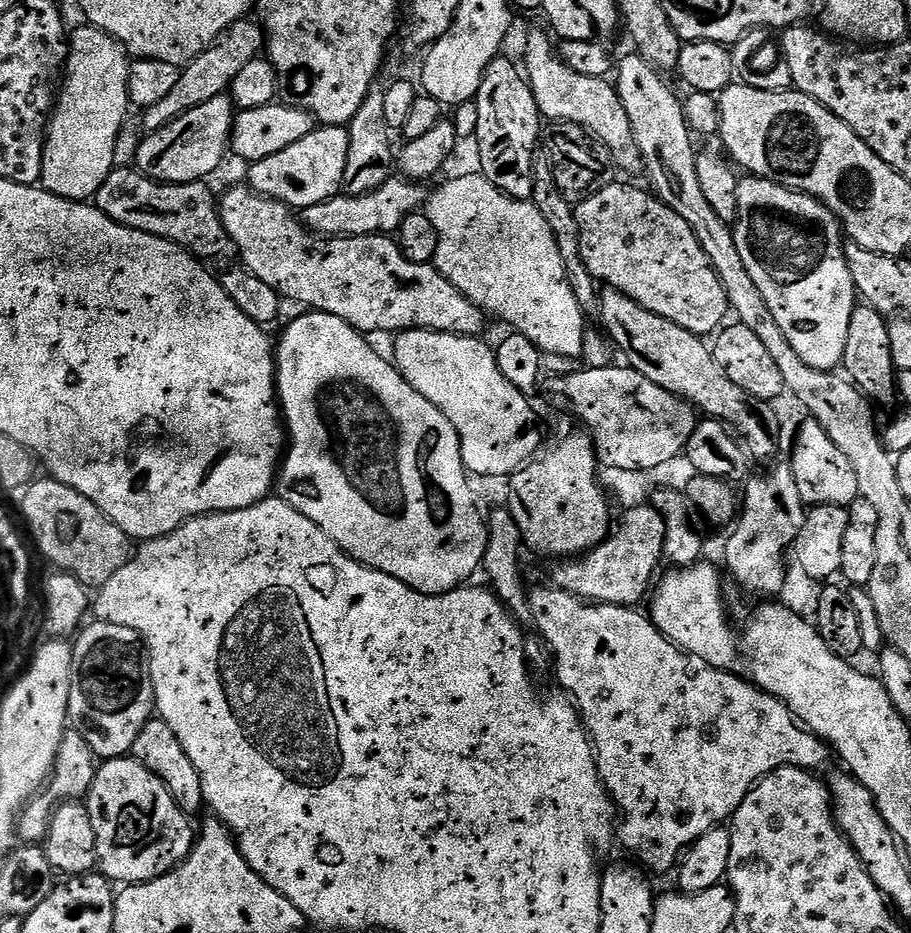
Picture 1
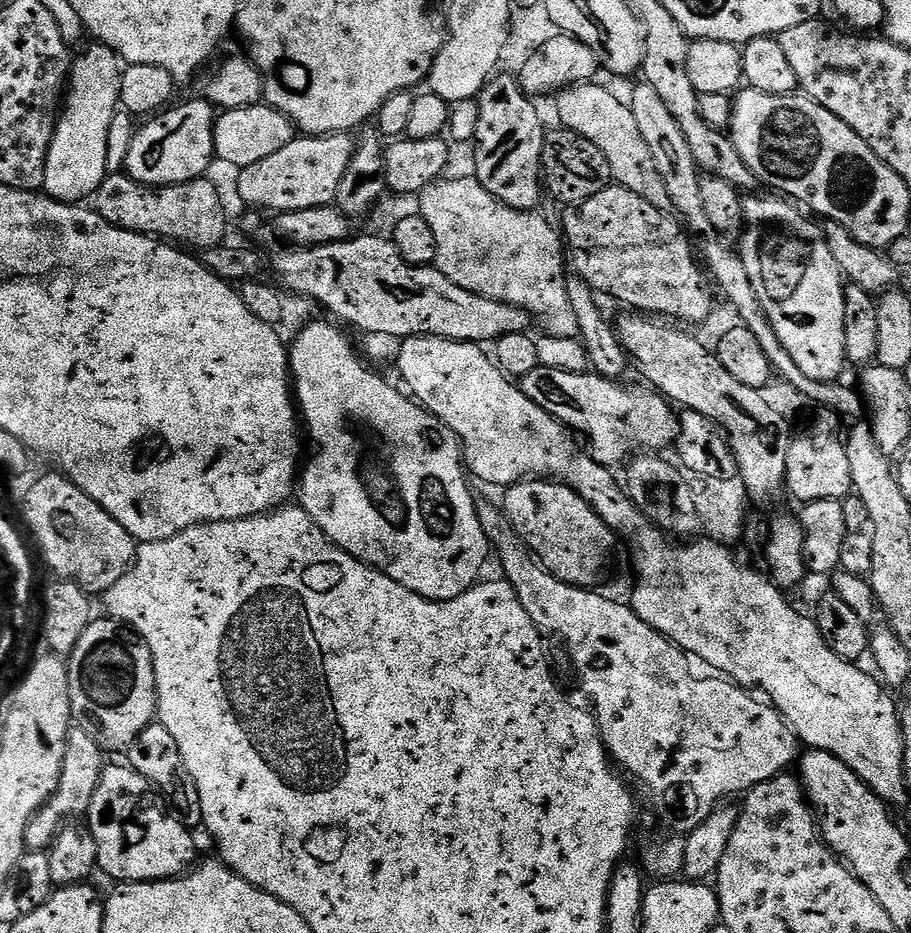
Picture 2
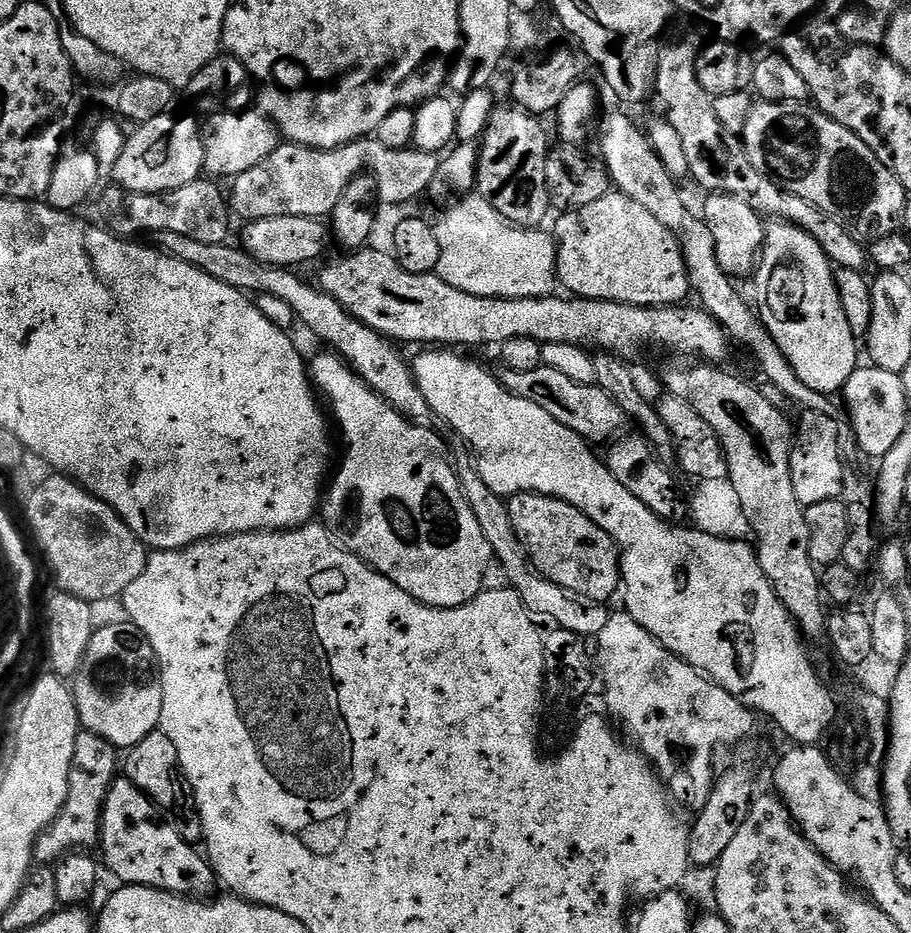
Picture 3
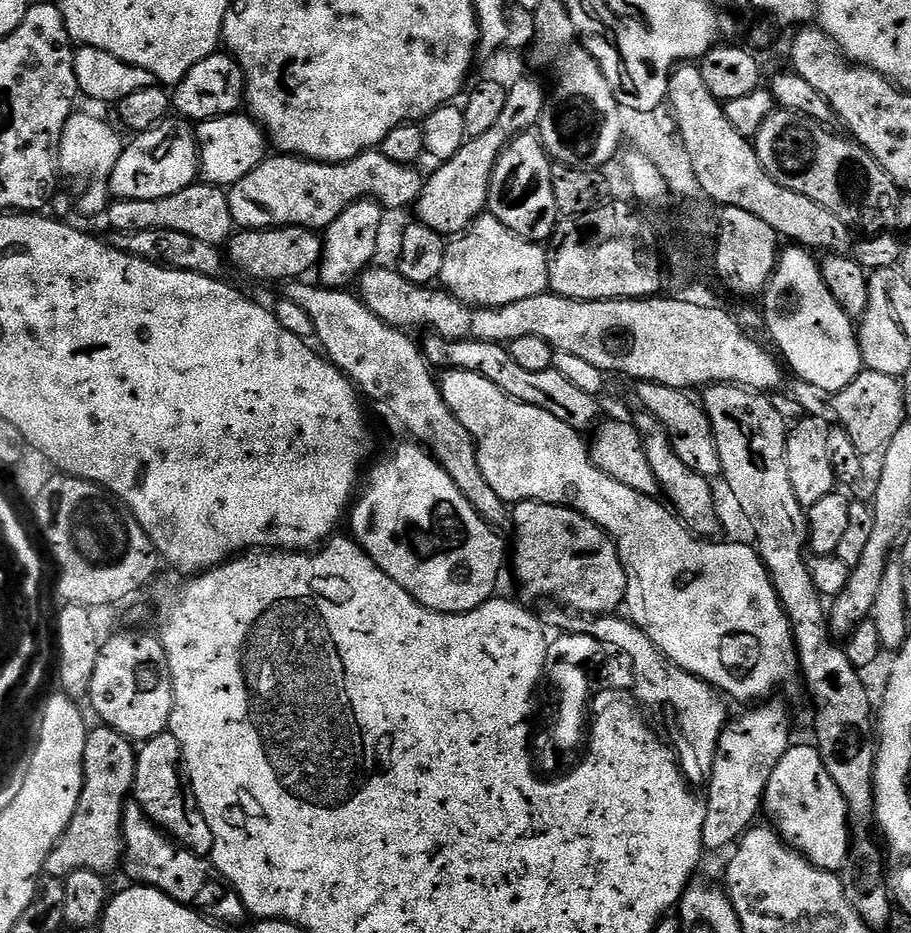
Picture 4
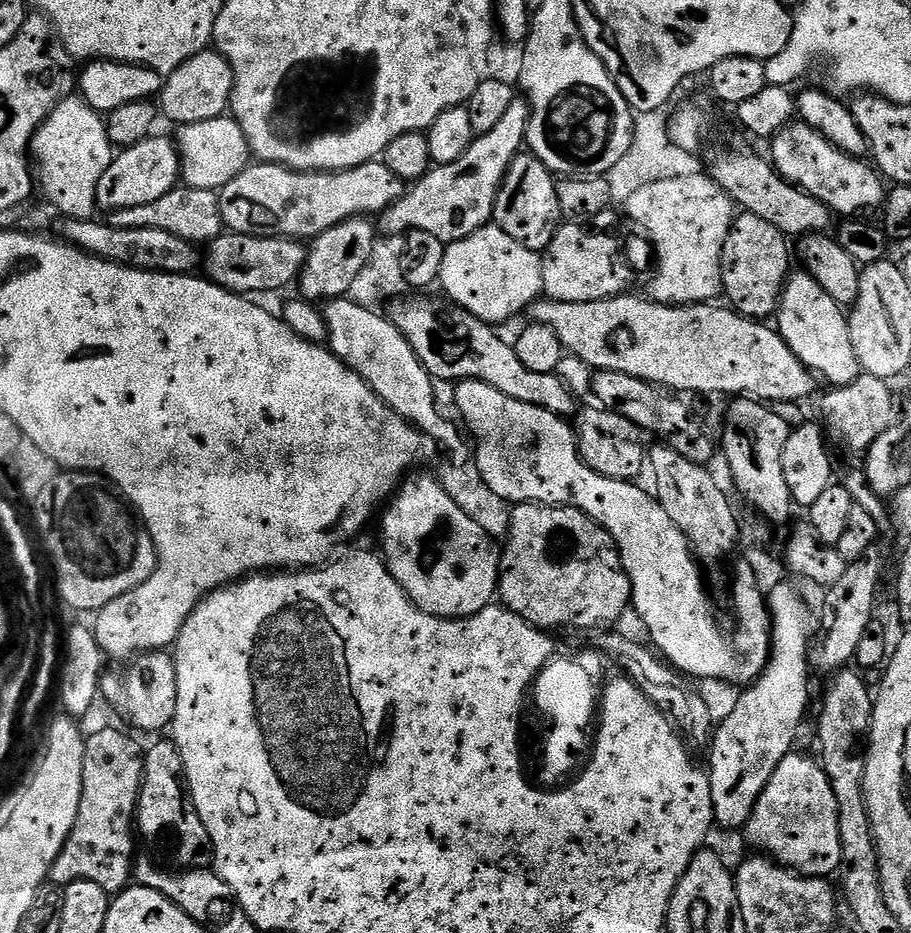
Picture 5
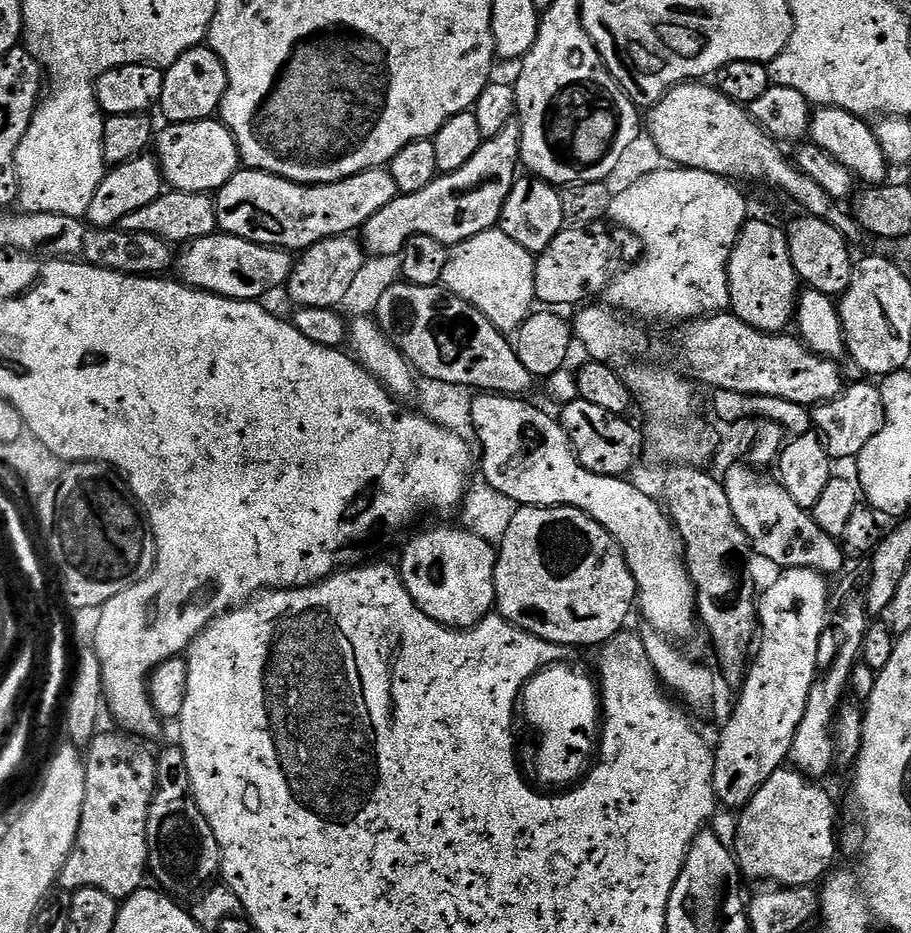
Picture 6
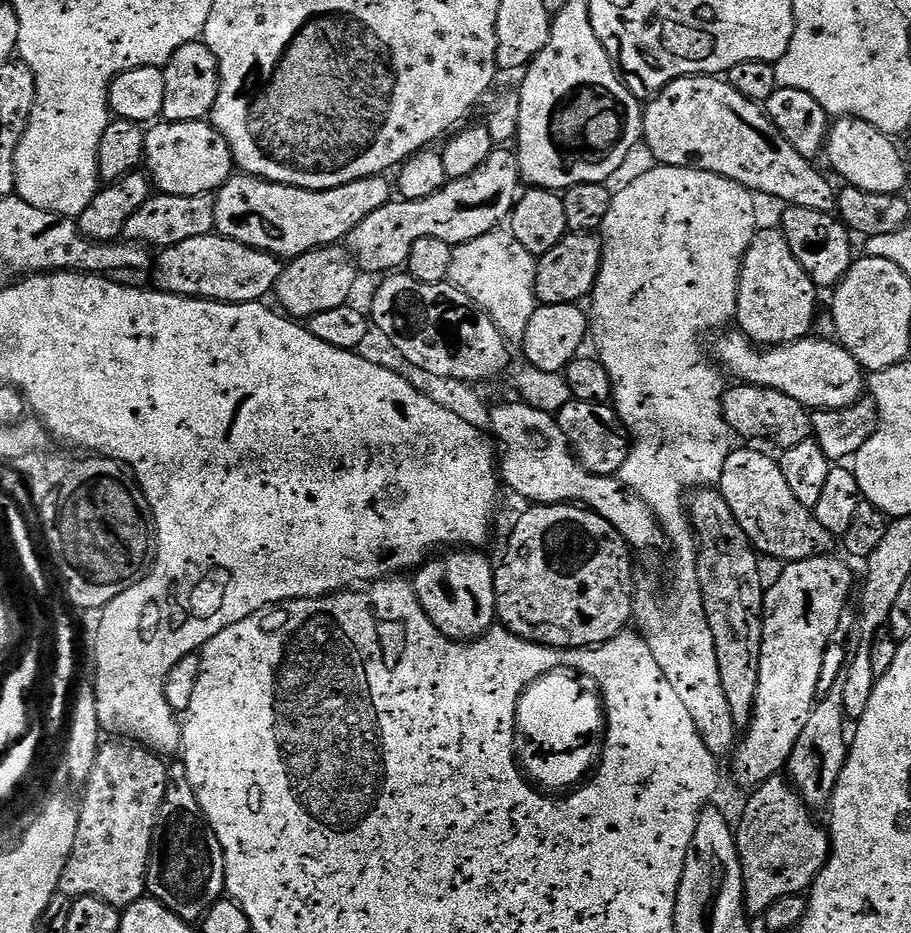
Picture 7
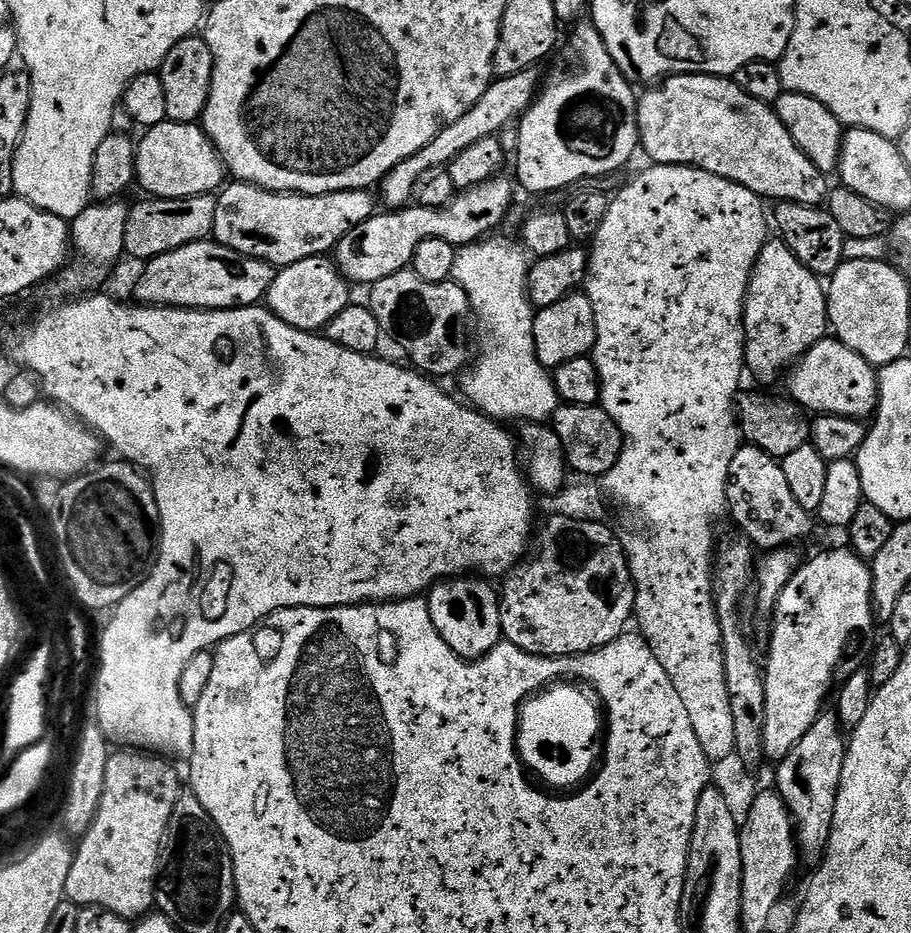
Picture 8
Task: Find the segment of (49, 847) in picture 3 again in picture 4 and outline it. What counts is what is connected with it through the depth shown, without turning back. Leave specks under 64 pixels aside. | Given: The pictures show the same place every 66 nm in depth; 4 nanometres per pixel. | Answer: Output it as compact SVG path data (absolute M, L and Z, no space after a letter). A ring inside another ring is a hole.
M96 726L86 738L84 785L78 798L78 810L66 826L66 834L50 850L44 871L52 878L66 878L78 870L109 874L121 867L124 858L124 810L132 796L138 748L113 728Z

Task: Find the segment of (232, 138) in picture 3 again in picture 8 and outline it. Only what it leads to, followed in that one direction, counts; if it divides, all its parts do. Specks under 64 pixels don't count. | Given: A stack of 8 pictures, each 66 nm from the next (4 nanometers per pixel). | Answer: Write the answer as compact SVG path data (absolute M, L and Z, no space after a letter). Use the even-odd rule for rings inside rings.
M165 118L160 124L149 127L143 134L145 136L136 144L134 180L138 188L140 184L141 190L149 197L158 200L181 200L207 196L215 193L225 183L224 163L199 123L183 124Z

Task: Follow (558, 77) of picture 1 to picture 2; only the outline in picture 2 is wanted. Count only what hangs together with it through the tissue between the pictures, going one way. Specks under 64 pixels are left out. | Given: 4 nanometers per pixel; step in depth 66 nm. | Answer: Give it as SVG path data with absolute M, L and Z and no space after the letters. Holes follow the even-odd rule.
M600 82L574 84L571 88L557 93L556 112L561 124L567 131L576 132L579 136L592 141L598 150L606 156L610 164L613 181L652 206L669 209L672 199L662 176L658 173L653 154L642 136L642 130L635 121L631 105L614 96L610 89L603 88Z

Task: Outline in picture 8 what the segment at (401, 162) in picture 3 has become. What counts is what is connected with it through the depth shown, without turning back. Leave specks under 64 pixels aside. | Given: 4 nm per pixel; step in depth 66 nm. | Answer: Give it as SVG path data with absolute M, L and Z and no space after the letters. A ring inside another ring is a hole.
M230 184L216 196L212 227L215 243L242 256L264 260L277 270L302 262L302 258L331 253L348 231L366 222L377 211L373 193L362 188L355 188L353 192L301 196L299 192L271 192L253 184Z

